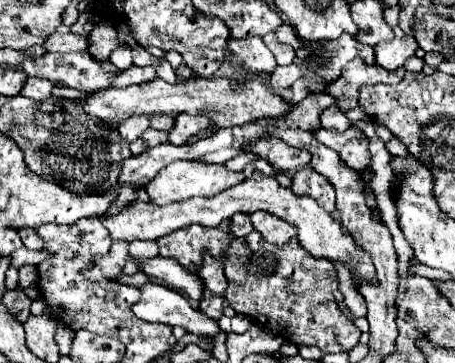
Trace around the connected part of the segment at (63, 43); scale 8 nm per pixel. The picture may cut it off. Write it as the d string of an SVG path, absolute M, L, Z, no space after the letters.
M53 33L45 39L43 47L49 51L49 53L69 53L69 51L85 51L87 49L87 39L83 37L77 37L73 33L67 33L67 35L59 35L59 33Z

